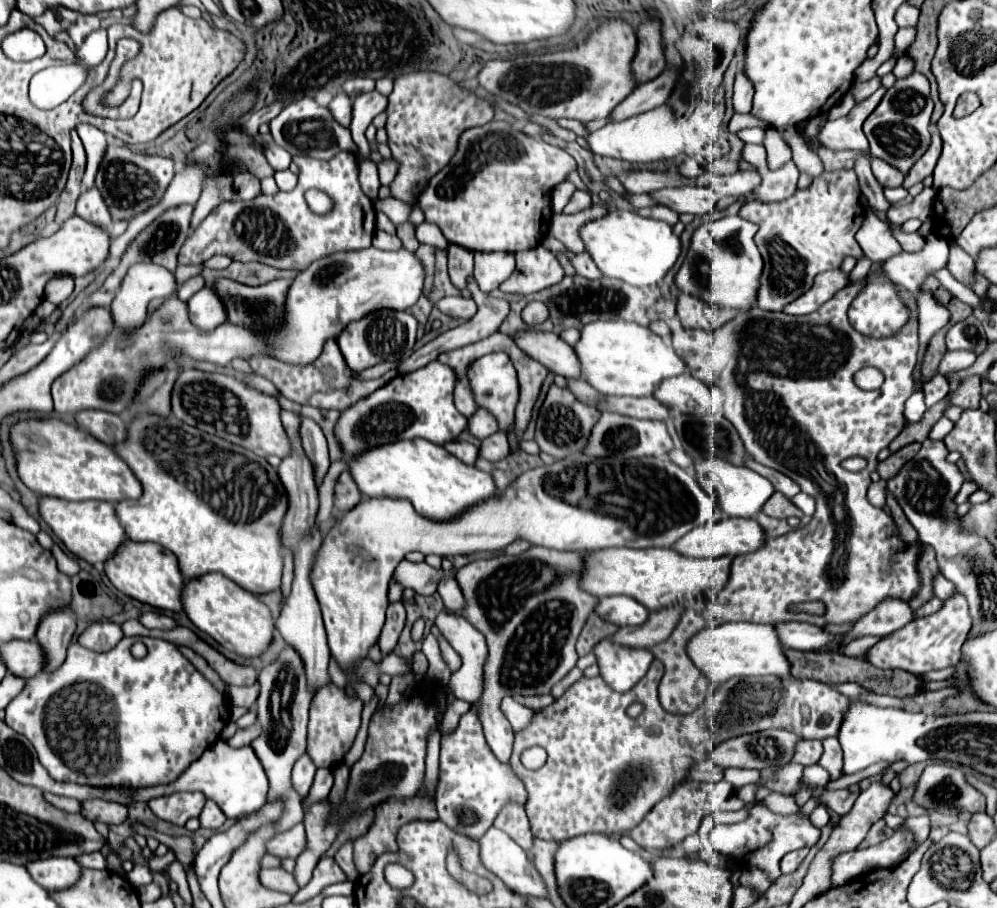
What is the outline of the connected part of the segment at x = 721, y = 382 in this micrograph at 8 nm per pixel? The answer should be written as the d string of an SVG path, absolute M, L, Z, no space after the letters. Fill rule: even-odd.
M864 280L848 284L820 306L820 310L808 316L788 316L784 312L768 312L752 306L752 310L746 310L712 332L684 326L672 330L674 350L690 366L690 374L710 386L722 388L724 416L738 430L748 454L756 462L790 476L800 484L802 492L816 498L816 514L810 524L768 540L766 546L756 552L734 558L730 580L716 600L716 622L756 622L772 626L782 622L808 622L818 626L844 624L848 620L860 620L886 596L910 600L920 588L920 576L916 570L916 558L920 552L918 542L902 542L892 516L882 508L874 508L866 498L866 490L872 482L870 474L878 466L878 452L898 436L906 422L904 402L914 392L912 370L918 348L916 316L892 338L874 340L862 336L848 324L846 316L850 302L862 286ZM864 366L882 370L886 376L884 386L870 392L854 386L852 376ZM848 456L864 456L868 466L862 472L848 472L840 466ZM814 600L826 606L822 616L788 612L788 604L792 602Z

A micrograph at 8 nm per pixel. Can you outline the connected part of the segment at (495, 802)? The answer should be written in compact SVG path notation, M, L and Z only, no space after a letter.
M470 708L466 714L462 714L454 732L442 734L440 778L436 788L436 806L440 820L452 830L456 828L460 834L480 838L494 824L500 810L510 802L526 808L528 790L516 772L512 772L510 764L498 764L492 750L488 750L480 720Z

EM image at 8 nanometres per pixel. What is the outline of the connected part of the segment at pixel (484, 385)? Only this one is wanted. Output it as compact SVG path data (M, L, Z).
M492 352L492 354L478 358L470 366L468 378L470 378L470 386L474 390L476 404L482 406L482 408L488 408L496 416L500 430L506 432L506 428L514 420L514 408L516 408L516 402L518 402L518 380L516 380L516 370L512 366L510 356L504 354L504 352Z

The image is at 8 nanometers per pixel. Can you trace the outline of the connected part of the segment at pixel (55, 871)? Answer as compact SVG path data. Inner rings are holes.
M48 858L26 866L32 878L50 892L72 888L82 874L80 864L74 858Z

